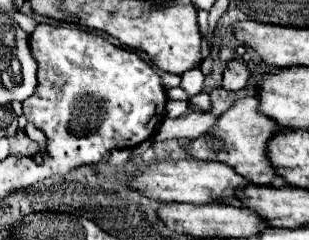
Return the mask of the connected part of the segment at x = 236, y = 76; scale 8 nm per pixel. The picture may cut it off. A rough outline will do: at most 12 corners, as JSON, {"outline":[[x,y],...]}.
{"outline":[[231,60],[223,72],[223,88],[241,90],[251,78],[247,64]]}

